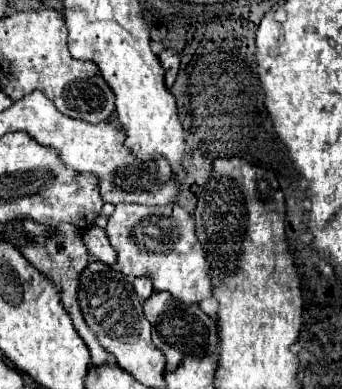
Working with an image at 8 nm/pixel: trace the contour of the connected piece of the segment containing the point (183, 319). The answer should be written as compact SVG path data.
M152 293L148 301L144 301L144 313L152 323L152 343L166 357L166 373L176 371L178 363L186 355L206 357L212 355L218 347L218 329L212 317L208 317L198 305L184 305L172 299L168 293Z

